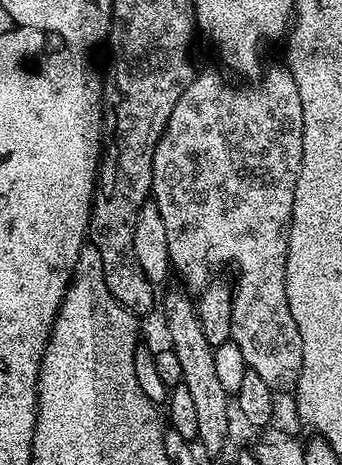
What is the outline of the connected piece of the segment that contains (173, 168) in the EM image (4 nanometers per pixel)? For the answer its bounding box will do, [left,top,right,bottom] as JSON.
[151,67,302,394]

